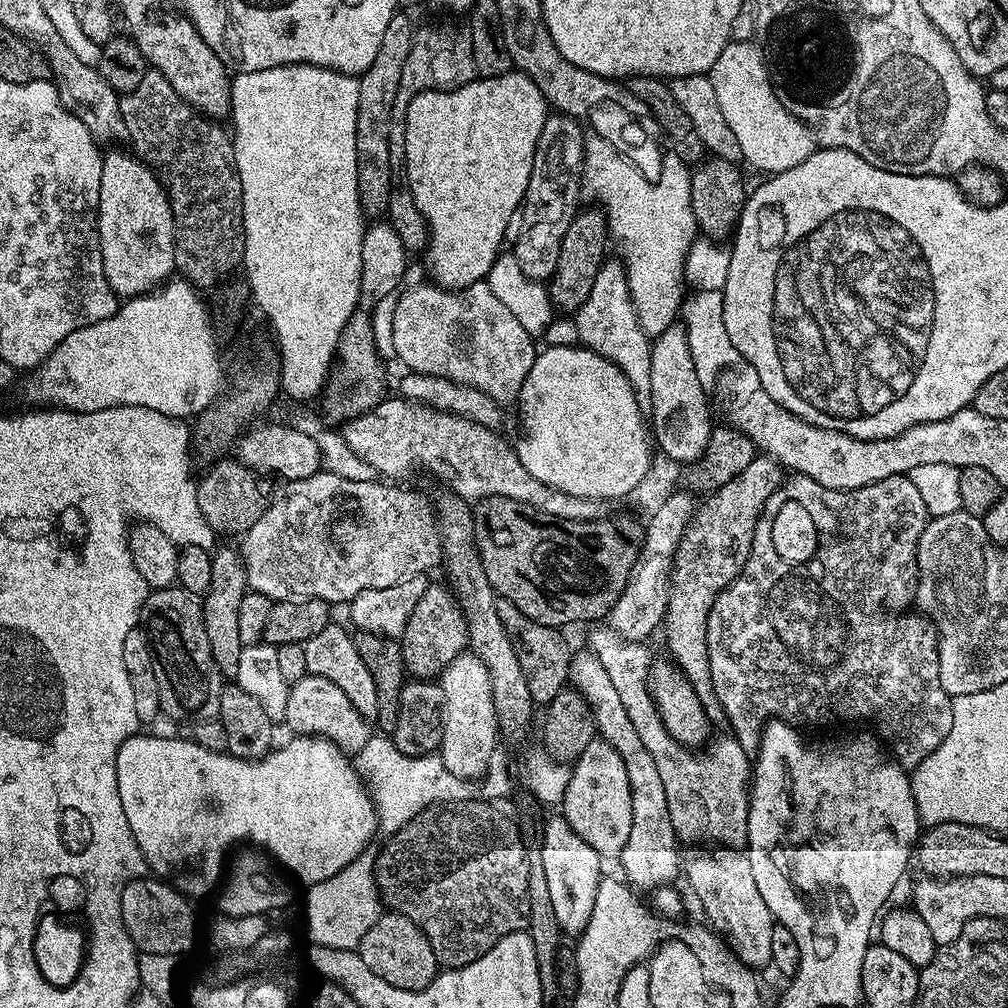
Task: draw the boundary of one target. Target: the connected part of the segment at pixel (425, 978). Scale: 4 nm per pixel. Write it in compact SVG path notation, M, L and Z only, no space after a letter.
M385 911L378 918L378 922L370 926L370 930L363 932L359 940L358 951L362 962L366 962L366 966L374 970L378 978L390 982L390 986L417 992L430 986L430 982L438 975L436 955L426 934L422 934L422 930L402 914Z

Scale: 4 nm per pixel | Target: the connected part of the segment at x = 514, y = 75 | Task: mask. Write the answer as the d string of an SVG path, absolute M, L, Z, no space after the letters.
M504 72L500 76L485 76L471 80L468 84L463 84L461 88L450 88L441 90L429 88L427 92L419 92L410 102L410 106L404 115L404 172L408 181L406 187L412 193L414 202L418 210L428 223L428 246L426 257L428 256L428 272L433 281L441 288L458 289L465 288L471 284L481 283L488 273L497 267L496 255L500 252L500 243L504 240L504 235L508 232L508 223L512 220L512 215L521 211L526 194L526 186L530 182L530 170L534 166L534 150L538 146L538 134L542 134L542 126L550 115L550 105L545 100L542 90L532 81L525 72Z

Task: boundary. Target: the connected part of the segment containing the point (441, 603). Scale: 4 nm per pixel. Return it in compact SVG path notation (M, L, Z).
M433 583L418 598L418 606L410 613L410 622L400 637L400 649L404 659L404 671L417 680L435 681L444 667L468 648L468 629L464 626L464 614L451 587Z

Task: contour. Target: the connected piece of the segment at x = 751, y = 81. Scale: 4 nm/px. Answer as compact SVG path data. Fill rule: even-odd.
M751 39L732 40L722 54L718 54L710 75L718 106L724 111L730 130L734 130L734 138L738 138L738 144L742 146L743 159L749 160L755 171L785 172L810 158L814 150L812 132L798 117L790 114L782 102L778 102L759 43Z

